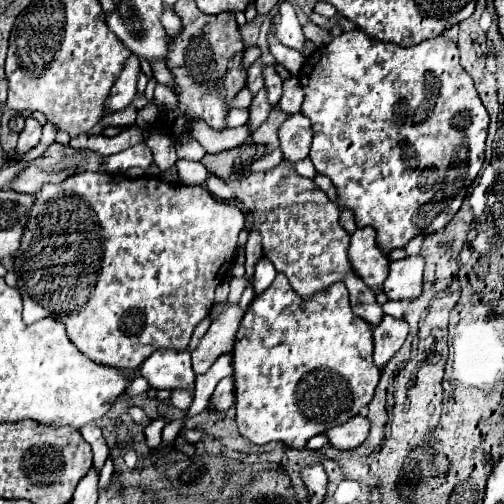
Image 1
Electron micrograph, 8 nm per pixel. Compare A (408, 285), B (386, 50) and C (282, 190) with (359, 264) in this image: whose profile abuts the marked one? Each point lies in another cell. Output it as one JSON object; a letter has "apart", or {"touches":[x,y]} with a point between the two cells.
{"A":{"touches":[387,274]},"B":{"touches":[375,237]},"C":{"touches":[355,270]}}

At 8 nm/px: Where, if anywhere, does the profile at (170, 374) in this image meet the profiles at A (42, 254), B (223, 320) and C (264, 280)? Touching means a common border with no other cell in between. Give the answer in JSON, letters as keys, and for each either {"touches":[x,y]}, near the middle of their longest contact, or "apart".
{"A":{"touches":[160,349]},"B":{"touches":[191,365]},"C":"apart"}

